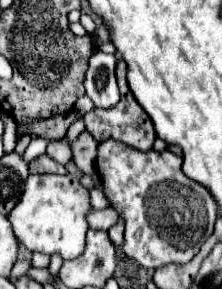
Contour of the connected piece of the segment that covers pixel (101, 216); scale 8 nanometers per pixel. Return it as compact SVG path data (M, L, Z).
M105 208L105 210L91 210L87 216L87 222L91 228L95 230L109 230L115 222L119 220L119 214L113 208Z

